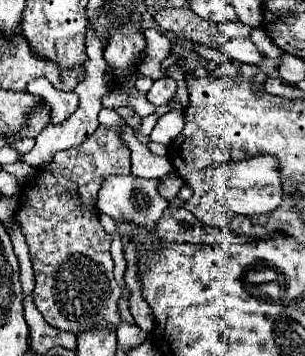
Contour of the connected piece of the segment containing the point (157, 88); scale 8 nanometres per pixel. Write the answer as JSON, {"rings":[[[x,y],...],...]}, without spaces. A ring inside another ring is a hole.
{"rings":[[[164,76],[164,78],[160,78],[160,80],[156,80],[156,82],[152,84],[152,88],[150,88],[150,92],[146,94],[146,98],[148,98],[148,102],[152,102],[154,106],[164,106],[164,104],[168,104],[168,102],[174,98],[176,88],[178,88],[178,86],[176,86],[176,80]]]}

